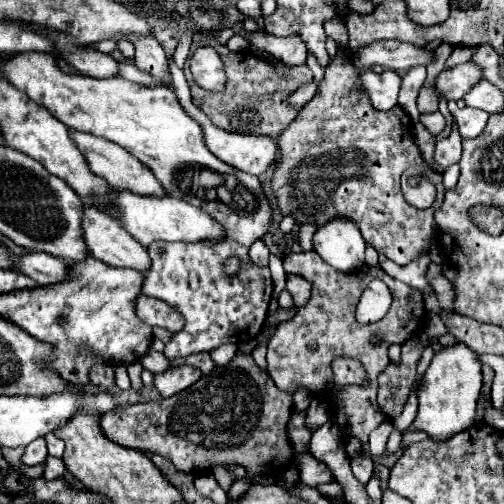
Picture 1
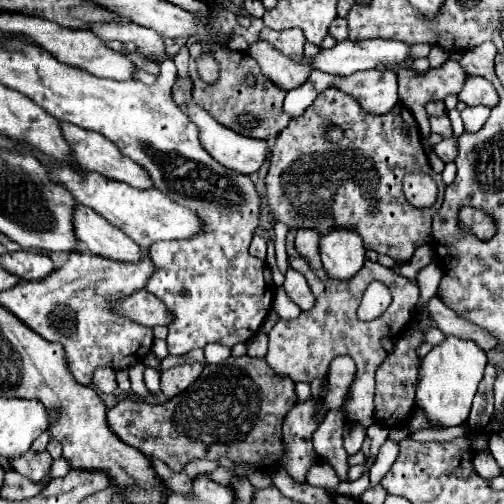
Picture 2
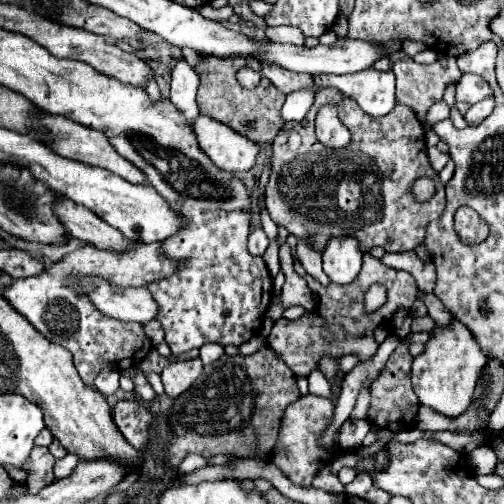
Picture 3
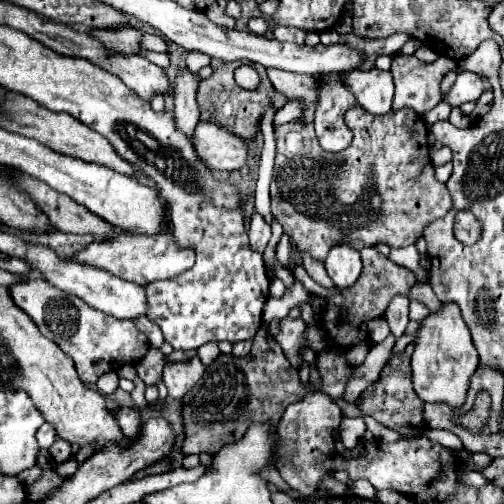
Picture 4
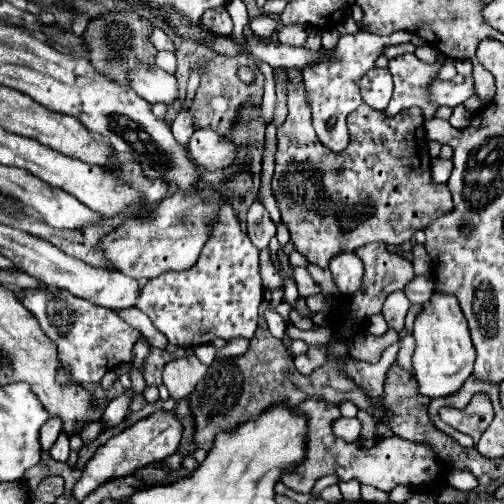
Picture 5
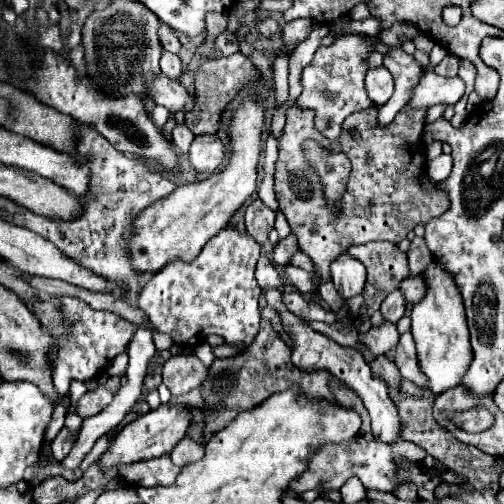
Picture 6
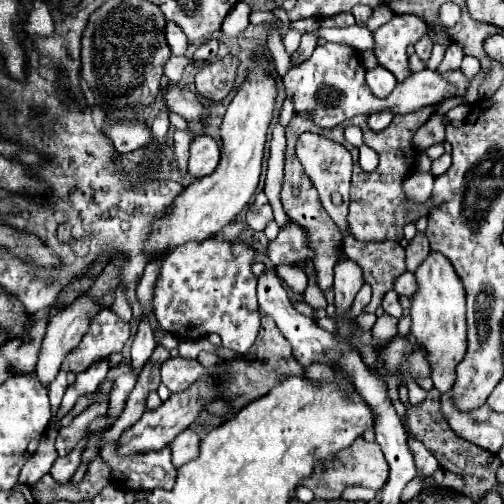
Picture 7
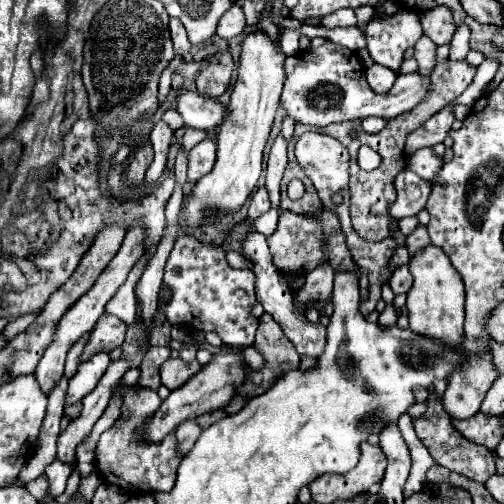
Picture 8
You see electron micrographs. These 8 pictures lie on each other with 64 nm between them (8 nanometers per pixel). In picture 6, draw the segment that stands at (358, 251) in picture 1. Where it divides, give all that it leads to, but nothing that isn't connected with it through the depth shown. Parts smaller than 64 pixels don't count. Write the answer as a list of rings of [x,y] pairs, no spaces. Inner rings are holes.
[[[342,254],[332,262],[332,282],[344,300],[362,292],[364,280],[366,280],[366,268],[360,260]]]

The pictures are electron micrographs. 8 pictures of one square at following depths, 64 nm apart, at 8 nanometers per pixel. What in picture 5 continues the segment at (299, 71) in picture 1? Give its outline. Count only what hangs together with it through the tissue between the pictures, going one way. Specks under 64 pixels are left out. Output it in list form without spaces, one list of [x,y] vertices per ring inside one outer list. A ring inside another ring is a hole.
[[[216,56],[210,62],[200,66],[200,86],[196,90],[196,98],[192,102],[192,106],[188,108],[190,116],[194,118],[194,130],[198,128],[212,128],[218,134],[226,134],[228,128],[232,126],[232,120],[236,116],[236,108],[242,102],[252,102],[252,104],[260,104],[262,100],[262,92],[264,92],[264,76],[262,72],[256,68],[256,64],[248,58],[248,56]],[[240,66],[248,66],[250,70],[254,70],[256,80],[252,84],[244,84],[238,78],[238,68]]]

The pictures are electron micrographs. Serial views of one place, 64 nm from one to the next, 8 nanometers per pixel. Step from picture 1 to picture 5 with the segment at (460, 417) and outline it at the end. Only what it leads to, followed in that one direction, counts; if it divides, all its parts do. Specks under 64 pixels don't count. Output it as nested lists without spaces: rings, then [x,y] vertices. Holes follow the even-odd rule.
[[[434,290],[430,302],[426,302],[422,312],[416,316],[414,340],[416,340],[414,376],[422,394],[430,398],[454,394],[472,374],[474,346],[470,342],[468,324],[464,320],[464,314],[456,296]]]

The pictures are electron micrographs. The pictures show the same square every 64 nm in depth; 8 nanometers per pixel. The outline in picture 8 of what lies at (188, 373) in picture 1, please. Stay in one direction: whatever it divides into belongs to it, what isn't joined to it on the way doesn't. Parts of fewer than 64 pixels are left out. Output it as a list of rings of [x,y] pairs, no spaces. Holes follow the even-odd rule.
[[[170,358],[160,366],[160,376],[162,376],[162,384],[170,390],[180,388],[190,376],[194,376],[202,366],[194,360],[194,362],[184,362],[180,358]]]

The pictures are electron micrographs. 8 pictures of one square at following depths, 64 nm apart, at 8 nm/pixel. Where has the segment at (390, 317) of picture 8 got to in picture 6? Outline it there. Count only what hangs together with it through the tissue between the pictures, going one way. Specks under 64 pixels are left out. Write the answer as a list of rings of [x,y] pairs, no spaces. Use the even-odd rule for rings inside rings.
[[[384,320],[380,326],[374,326],[370,332],[366,334],[360,334],[360,340],[370,348],[372,356],[378,356],[378,354],[386,354],[388,350],[396,348],[398,344],[398,330],[396,330],[396,324]]]

